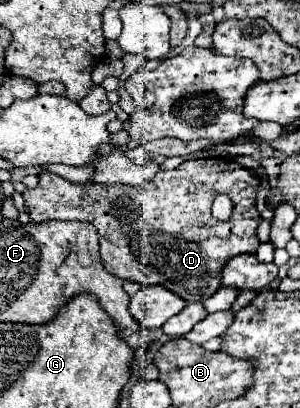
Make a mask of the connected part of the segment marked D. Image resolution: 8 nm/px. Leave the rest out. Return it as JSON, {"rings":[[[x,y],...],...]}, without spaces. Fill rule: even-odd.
{"rings":[[[228,157],[190,159],[172,171],[162,171],[162,209],[160,203],[156,203],[156,209],[152,209],[148,217],[140,215],[140,197],[134,187],[102,185],[94,181],[74,185],[54,173],[42,173],[38,187],[26,189],[22,197],[36,225],[54,219],[92,223],[100,237],[100,259],[108,273],[120,279],[132,279],[142,287],[160,283],[184,301],[202,303],[218,291],[222,263],[230,255],[256,253],[258,249],[258,181],[260,179],[254,177],[250,169]],[[218,193],[230,193],[234,203],[228,221],[218,221],[210,213]],[[164,201],[168,201],[168,205],[164,205]],[[172,201],[180,203],[172,205]]]}

